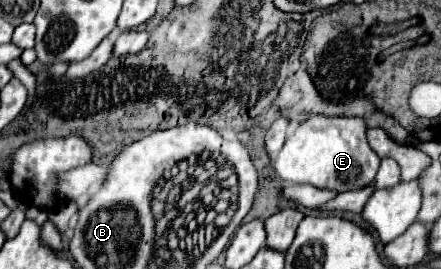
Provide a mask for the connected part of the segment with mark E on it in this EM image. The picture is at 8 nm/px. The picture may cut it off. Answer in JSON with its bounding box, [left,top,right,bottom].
[274,114,380,192]

